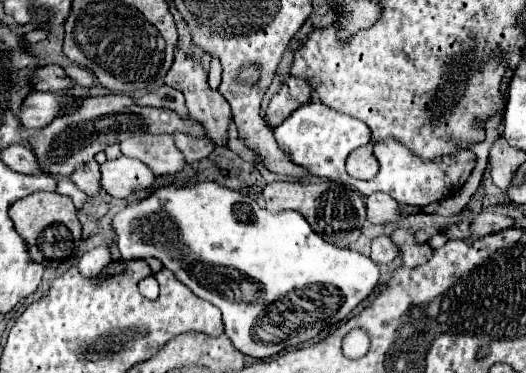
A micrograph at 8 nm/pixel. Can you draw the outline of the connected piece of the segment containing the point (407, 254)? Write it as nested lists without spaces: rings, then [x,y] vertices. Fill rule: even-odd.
[[[398,228],[390,234],[392,242],[398,246],[400,258],[402,258],[402,266],[404,268],[416,268],[420,264],[426,264],[432,256],[432,248],[428,244],[418,244],[414,238],[414,230],[404,230]]]

